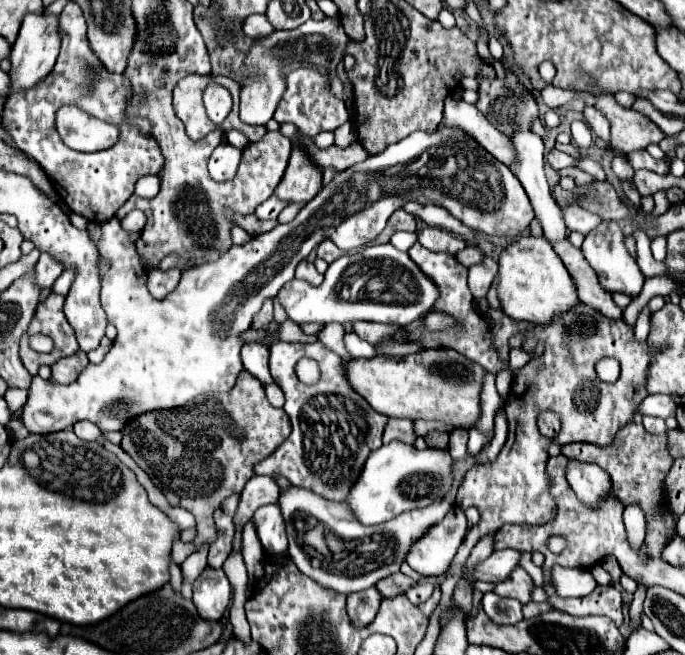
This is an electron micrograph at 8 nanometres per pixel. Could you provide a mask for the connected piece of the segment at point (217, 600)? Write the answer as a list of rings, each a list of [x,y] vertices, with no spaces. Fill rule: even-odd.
[[[205,568],[193,582],[193,604],[201,618],[219,620],[231,600],[231,584],[223,570]]]

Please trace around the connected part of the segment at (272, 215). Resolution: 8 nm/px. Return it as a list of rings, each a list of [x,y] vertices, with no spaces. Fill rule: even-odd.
[[[275,194],[269,198],[269,200],[265,200],[257,210],[255,210],[255,216],[259,218],[259,220],[275,220],[277,216],[279,216],[279,212],[285,208],[285,206],[289,206],[291,202],[285,202],[285,200],[279,200]]]

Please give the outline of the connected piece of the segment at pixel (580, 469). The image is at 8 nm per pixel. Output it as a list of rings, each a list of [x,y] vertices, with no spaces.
[[[569,462],[567,468],[567,480],[571,488],[575,490],[577,498],[587,506],[587,508],[597,508],[597,504],[613,494],[611,478],[605,470],[599,466],[587,464],[587,462]]]

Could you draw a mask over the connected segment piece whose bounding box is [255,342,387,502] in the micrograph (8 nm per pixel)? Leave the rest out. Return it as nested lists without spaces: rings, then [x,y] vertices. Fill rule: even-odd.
[[[275,342],[269,350],[269,372],[273,378],[277,378],[277,384],[285,392],[285,412],[291,420],[293,432],[283,446],[275,450],[275,454],[255,466],[255,474],[281,474],[293,486],[301,486],[333,502],[345,502],[349,488],[353,488],[357,482],[367,456],[381,446],[387,416],[375,412],[367,400],[351,388],[341,356],[337,356],[325,344]],[[301,358],[313,358],[319,362],[321,380],[317,384],[307,386],[297,380],[295,364]]]

